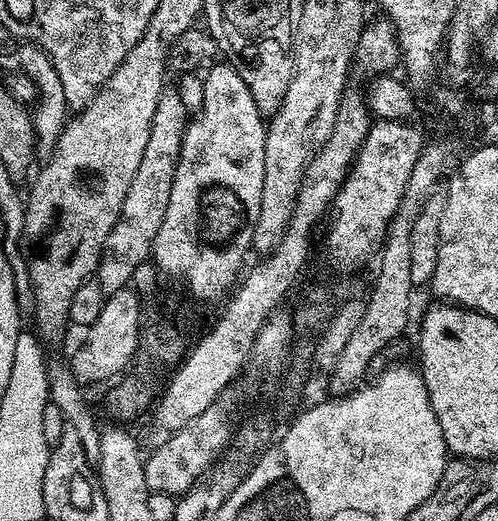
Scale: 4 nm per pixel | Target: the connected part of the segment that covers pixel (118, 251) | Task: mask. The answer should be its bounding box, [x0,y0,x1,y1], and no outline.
[96,91,188,295]

